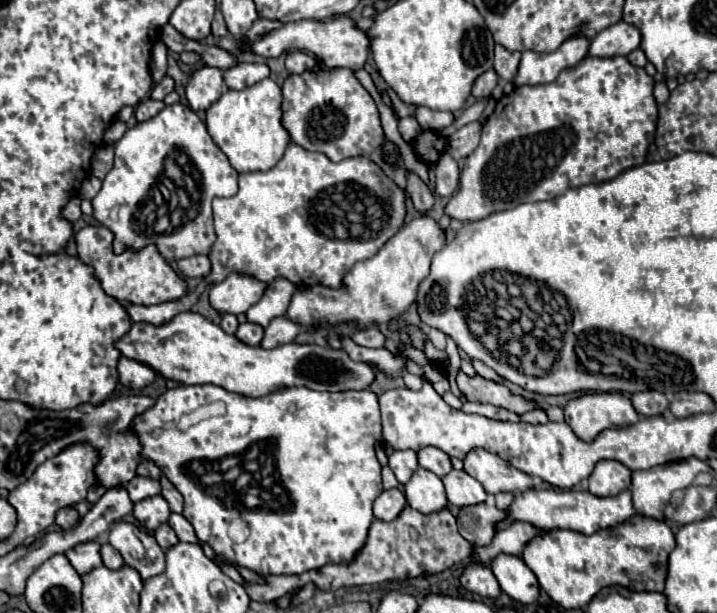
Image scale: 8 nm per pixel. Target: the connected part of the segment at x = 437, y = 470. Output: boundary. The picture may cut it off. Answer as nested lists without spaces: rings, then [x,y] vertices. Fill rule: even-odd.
[[[426,446],[426,448],[418,450],[416,454],[418,454],[420,466],[426,468],[426,470],[430,470],[430,472],[434,472],[440,478],[452,470],[452,464],[450,464],[448,454],[444,454],[442,450],[438,450],[434,446]]]

